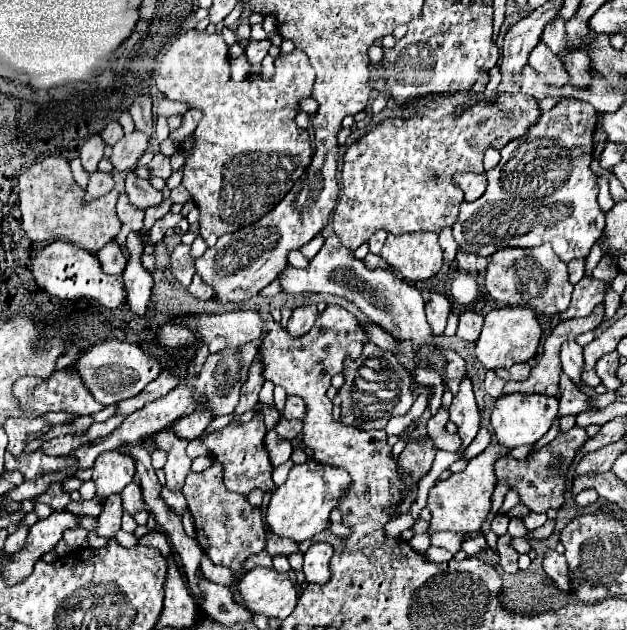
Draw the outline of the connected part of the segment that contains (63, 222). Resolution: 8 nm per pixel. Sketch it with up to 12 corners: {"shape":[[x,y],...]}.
{"shape":[[66,158],[18,178],[22,230],[98,252],[120,232],[118,192],[84,204]]}

